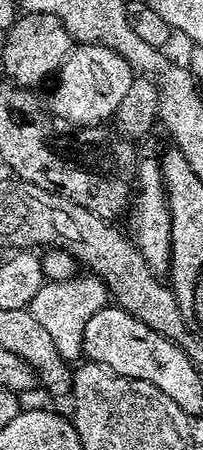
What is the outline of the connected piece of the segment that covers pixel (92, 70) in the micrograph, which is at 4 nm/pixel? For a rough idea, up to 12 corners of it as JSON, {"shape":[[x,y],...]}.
{"shape":[[76,44],[54,112],[71,127],[114,118],[136,74],[117,51]]}

